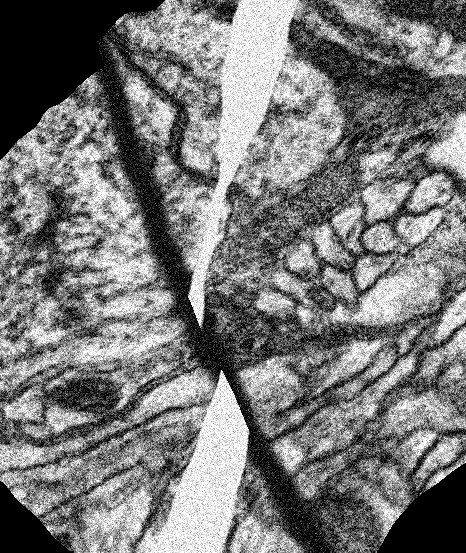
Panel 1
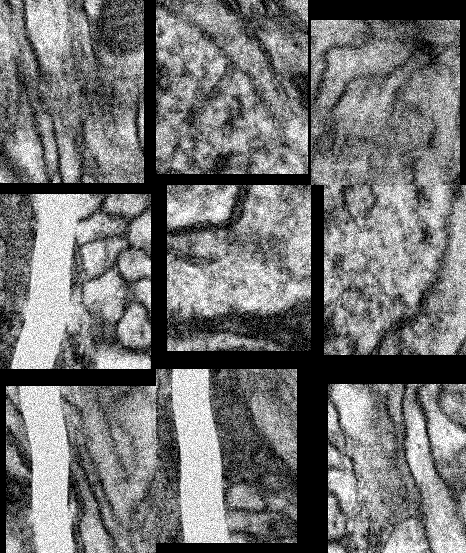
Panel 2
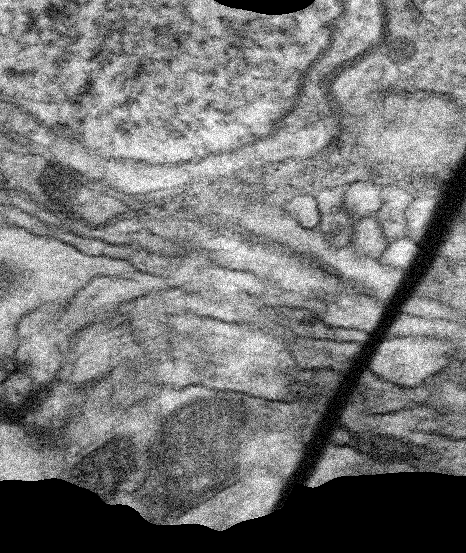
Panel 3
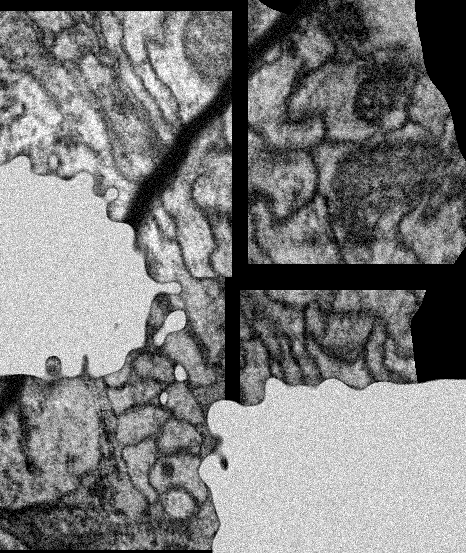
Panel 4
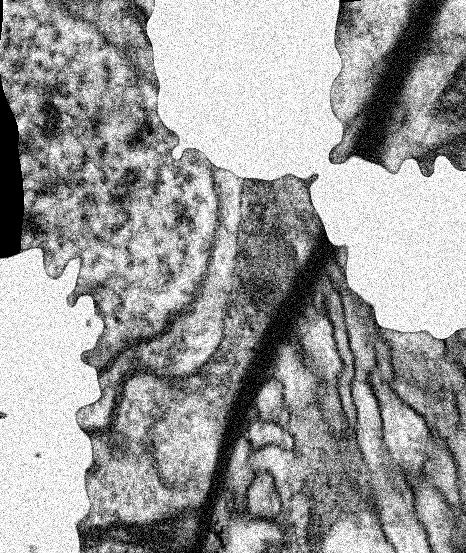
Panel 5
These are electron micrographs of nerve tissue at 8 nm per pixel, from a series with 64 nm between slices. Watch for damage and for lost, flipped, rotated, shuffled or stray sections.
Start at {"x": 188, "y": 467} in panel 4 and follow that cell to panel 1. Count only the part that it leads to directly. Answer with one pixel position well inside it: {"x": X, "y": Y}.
{"x": 414, "y": 230}

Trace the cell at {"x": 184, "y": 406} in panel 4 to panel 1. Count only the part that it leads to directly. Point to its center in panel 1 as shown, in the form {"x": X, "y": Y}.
{"x": 371, "y": 268}

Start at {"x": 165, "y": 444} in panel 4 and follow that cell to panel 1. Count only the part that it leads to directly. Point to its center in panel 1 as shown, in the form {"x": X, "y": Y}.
{"x": 380, "y": 238}

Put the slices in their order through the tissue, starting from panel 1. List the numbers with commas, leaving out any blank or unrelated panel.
1, 2, 5, 3, 4

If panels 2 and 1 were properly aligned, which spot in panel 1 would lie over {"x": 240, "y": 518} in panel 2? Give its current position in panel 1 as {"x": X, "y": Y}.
{"x": 282, "y": 281}

